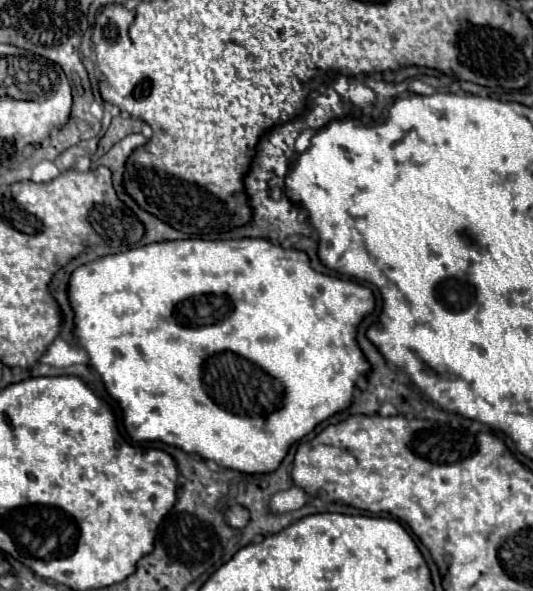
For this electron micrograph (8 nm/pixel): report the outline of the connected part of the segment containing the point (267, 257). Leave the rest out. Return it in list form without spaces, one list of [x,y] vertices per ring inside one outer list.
[[[185,239],[151,243],[125,253],[107,255],[73,271],[69,279],[69,301],[75,311],[77,341],[89,353],[91,365],[101,375],[109,395],[123,409],[123,425],[133,441],[163,441],[187,453],[197,453],[203,459],[217,461],[221,467],[235,469],[247,475],[273,473],[287,457],[293,443],[303,439],[325,419],[351,407],[357,381],[371,373],[371,363],[365,359],[363,349],[357,343],[357,327],[363,317],[367,317],[375,309],[373,291],[361,283],[323,275],[311,267],[305,251],[283,249],[281,245],[267,243],[267,239]]]

